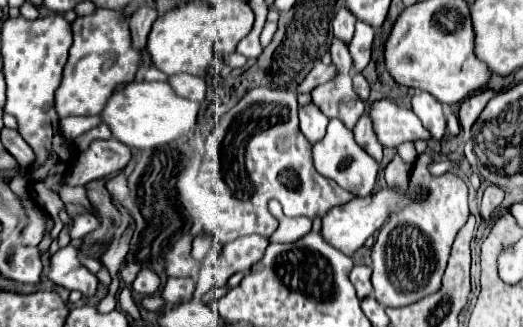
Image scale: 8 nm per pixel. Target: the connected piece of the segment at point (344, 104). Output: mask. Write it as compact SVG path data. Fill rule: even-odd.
M334 39L330 57L336 65L336 77L312 89L312 103L328 119L340 119L348 129L354 129L356 121L364 113L364 103L352 89L352 57L348 53L348 45Z

